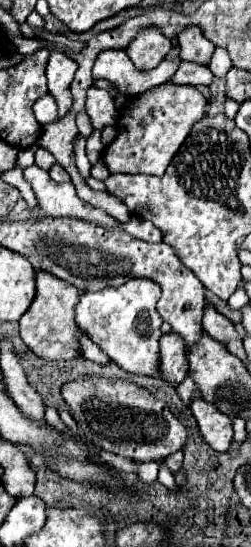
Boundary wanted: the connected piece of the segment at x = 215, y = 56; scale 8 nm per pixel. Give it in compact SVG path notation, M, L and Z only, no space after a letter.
M216 47L216 51L210 57L208 67L216 77L224 77L228 73L228 69L232 67L232 59L228 57L228 53L222 47Z

